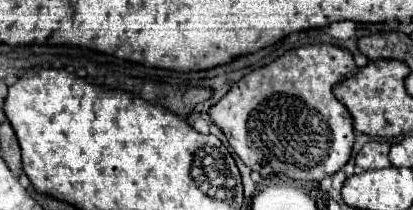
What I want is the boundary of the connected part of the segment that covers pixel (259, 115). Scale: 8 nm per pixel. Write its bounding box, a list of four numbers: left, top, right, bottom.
[209,44,357,180]

